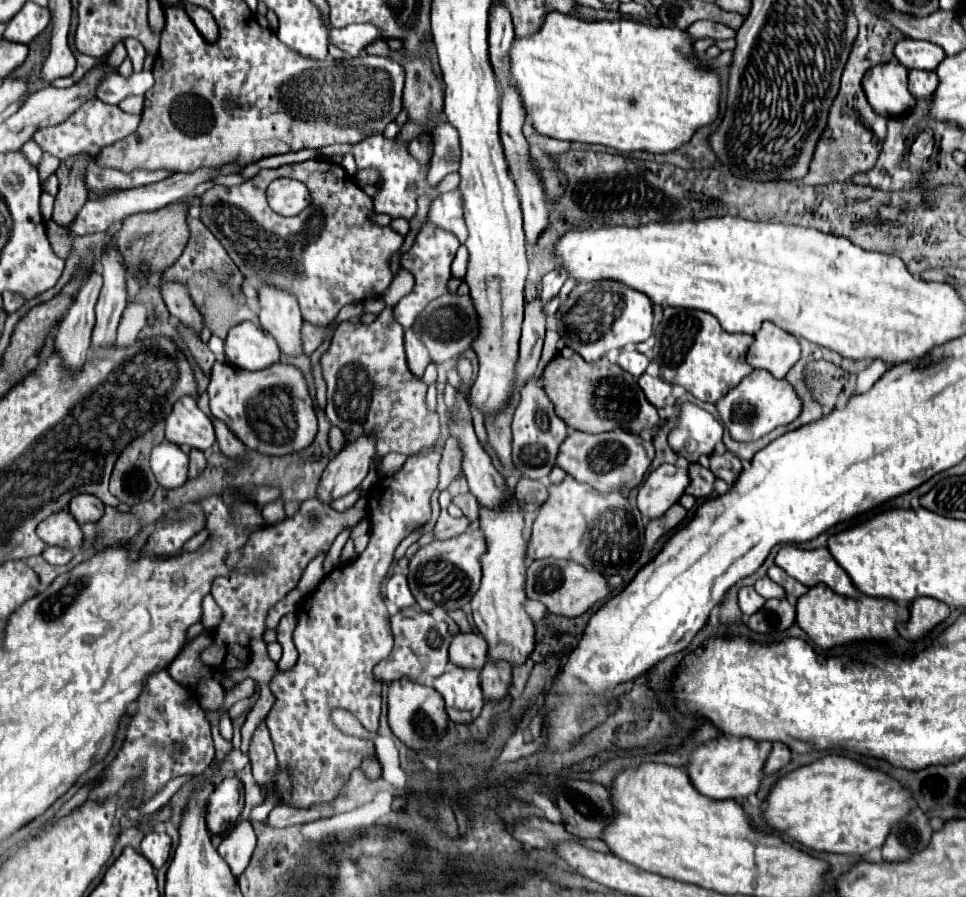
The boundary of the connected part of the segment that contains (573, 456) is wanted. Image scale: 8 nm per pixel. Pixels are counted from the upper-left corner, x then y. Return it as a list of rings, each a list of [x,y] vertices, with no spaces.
[[[571,430],[565,442],[559,446],[557,466],[575,480],[585,482],[599,492],[621,492],[641,484],[647,468],[653,462],[653,456],[655,456],[653,442],[643,440],[639,434],[631,434],[625,430],[601,434],[585,434]]]

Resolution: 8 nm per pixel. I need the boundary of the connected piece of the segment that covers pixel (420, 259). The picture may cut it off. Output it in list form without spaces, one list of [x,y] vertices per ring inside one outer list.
[[[429,216],[423,218],[413,246],[403,254],[403,268],[415,276],[415,288],[411,290],[411,294],[401,298],[399,304],[395,306],[397,322],[401,322],[403,328],[409,328],[413,324],[413,316],[421,312],[433,298],[439,298],[441,294],[447,292],[447,282],[451,278],[451,262],[455,258],[457,248],[459,248],[459,240],[455,234],[435,226],[429,220]]]

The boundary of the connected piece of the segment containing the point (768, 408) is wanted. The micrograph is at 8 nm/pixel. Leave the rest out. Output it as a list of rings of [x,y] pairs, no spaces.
[[[753,370],[735,388],[731,388],[721,398],[721,402],[715,404],[715,408],[733,440],[753,442],[753,440],[763,438],[771,430],[775,430],[777,426],[791,424],[801,412],[801,400],[797,398],[797,394],[795,394],[793,386],[789,386],[789,382],[773,378],[765,370]]]

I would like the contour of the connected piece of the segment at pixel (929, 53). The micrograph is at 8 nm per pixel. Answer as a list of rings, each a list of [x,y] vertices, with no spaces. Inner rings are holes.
[[[903,38],[895,46],[895,56],[899,64],[903,64],[907,70],[929,70],[935,72],[939,62],[945,58],[945,52],[941,46],[925,42],[925,40],[911,40]]]

